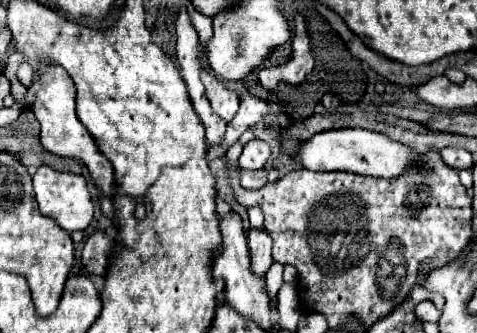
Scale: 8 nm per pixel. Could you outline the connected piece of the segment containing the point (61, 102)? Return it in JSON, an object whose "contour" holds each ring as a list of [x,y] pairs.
{"contour":[[[50,62],[42,70],[34,72],[32,84],[26,88],[24,106],[36,114],[36,118],[42,126],[42,132],[40,132],[42,146],[56,156],[80,158],[88,166],[100,194],[112,198],[114,190],[116,190],[112,164],[100,150],[96,150],[96,142],[90,138],[84,124],[80,124],[76,110],[74,110],[74,106],[76,106],[76,86],[72,84],[72,78],[68,76],[68,72],[64,72],[64,68],[60,64]]]}

